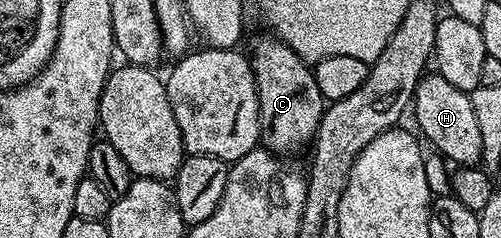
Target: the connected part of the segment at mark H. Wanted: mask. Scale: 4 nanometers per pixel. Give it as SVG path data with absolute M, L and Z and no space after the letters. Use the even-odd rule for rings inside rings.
M437 74L423 75L414 92L412 116L414 112L414 120L419 128L417 131L424 140L426 135L425 143L430 143L437 155L454 166L474 166L482 159L480 125L476 120L476 110L473 109L470 95L469 92L456 90L456 86L448 82L448 78Z

